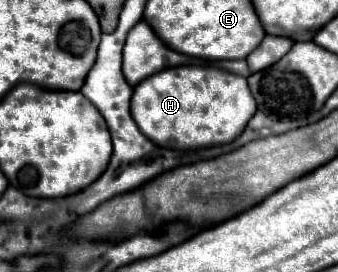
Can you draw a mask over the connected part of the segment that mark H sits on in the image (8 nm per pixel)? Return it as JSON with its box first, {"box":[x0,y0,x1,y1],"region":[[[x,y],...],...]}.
{"box":[132,67,256,151],"region":[[[174,67],[148,77],[134,87],[132,119],[156,145],[174,151],[194,151],[228,145],[256,113],[256,101],[244,77],[214,67]]]}

